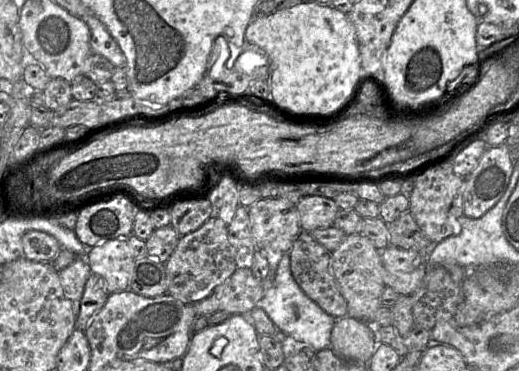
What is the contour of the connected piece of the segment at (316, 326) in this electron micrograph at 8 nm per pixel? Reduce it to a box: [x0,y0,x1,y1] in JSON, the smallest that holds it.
[256,253,335,351]

